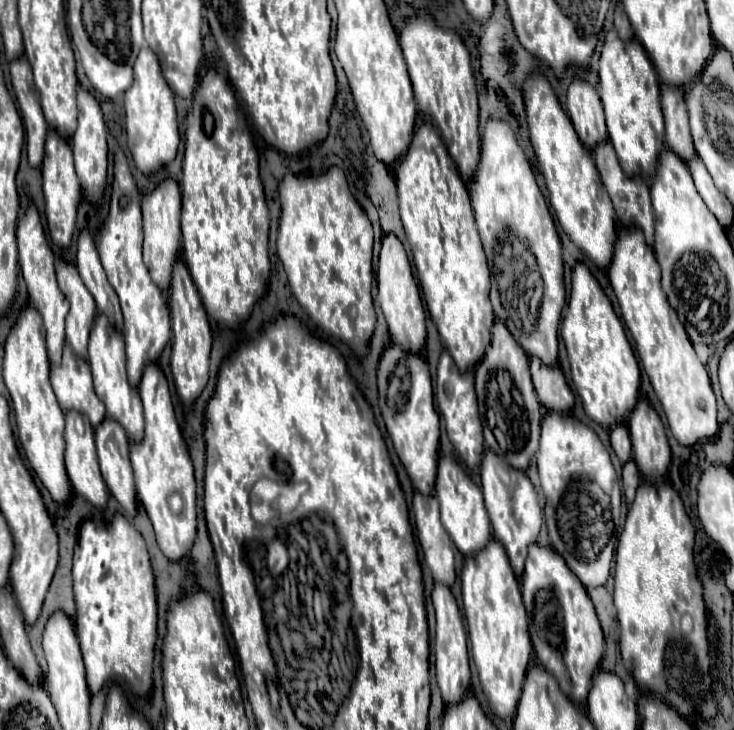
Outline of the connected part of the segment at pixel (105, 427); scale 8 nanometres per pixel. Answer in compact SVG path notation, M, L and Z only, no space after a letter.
M106 418L96 428L96 450L104 482L112 496L120 502L120 506L132 514L136 512L138 502L134 492L134 476L128 458L128 446L128 436L116 420Z

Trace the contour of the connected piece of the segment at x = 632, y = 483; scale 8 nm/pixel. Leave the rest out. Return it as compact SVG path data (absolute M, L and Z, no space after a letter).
M628 460L624 464L624 472L622 472L622 490L624 490L624 496L628 502L634 500L634 494L636 494L640 480L642 480L642 476L638 472L638 466L634 464L634 460Z

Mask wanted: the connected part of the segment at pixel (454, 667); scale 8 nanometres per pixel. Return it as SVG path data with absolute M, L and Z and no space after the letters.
M436 584L434 592L432 592L432 604L434 604L434 610L436 610L436 646L434 646L436 678L438 678L446 706L452 706L452 704L460 702L460 698L466 694L466 690L470 686L468 636L466 636L464 618L460 614L460 608L458 608L456 598L452 596L450 588L442 588L442 584Z

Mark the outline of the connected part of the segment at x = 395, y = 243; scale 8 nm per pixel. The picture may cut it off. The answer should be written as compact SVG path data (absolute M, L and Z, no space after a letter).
M388 234L382 240L382 250L380 250L380 260L378 260L378 302L380 302L380 308L388 322L392 342L404 346L406 350L410 350L414 354L422 352L422 346L426 340L426 328L424 328L426 312L422 306L420 290L418 290L414 274L412 274L410 260L406 256L402 242L396 238L396 234Z

